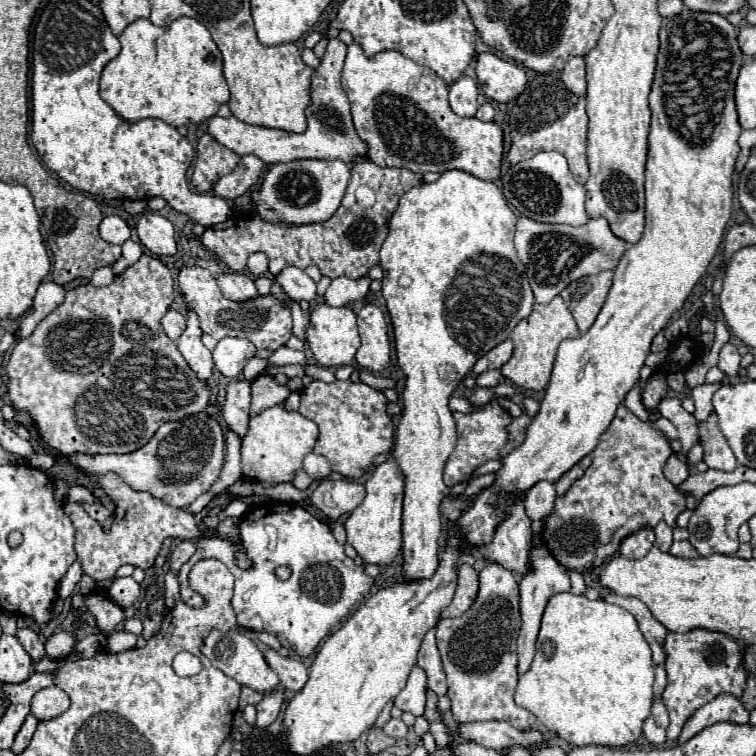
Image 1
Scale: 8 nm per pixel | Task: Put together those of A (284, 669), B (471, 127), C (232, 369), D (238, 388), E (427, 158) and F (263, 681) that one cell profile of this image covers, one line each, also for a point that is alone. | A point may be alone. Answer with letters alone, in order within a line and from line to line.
A
B E
C
D
F

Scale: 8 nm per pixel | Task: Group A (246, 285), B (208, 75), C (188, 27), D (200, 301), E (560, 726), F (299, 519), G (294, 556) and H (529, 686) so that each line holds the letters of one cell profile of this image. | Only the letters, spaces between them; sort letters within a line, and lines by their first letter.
A
B C
D
E H
F G

